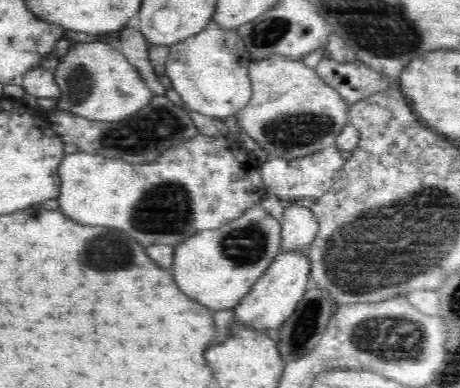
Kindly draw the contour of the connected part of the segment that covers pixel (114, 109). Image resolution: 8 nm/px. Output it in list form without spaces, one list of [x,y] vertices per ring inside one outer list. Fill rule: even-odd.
[[[76,42],[70,50],[58,58],[55,81],[61,88],[58,102],[46,116],[53,112],[67,112],[96,122],[120,122],[144,108],[153,97],[153,92],[144,84],[138,71],[128,62],[113,44]]]

